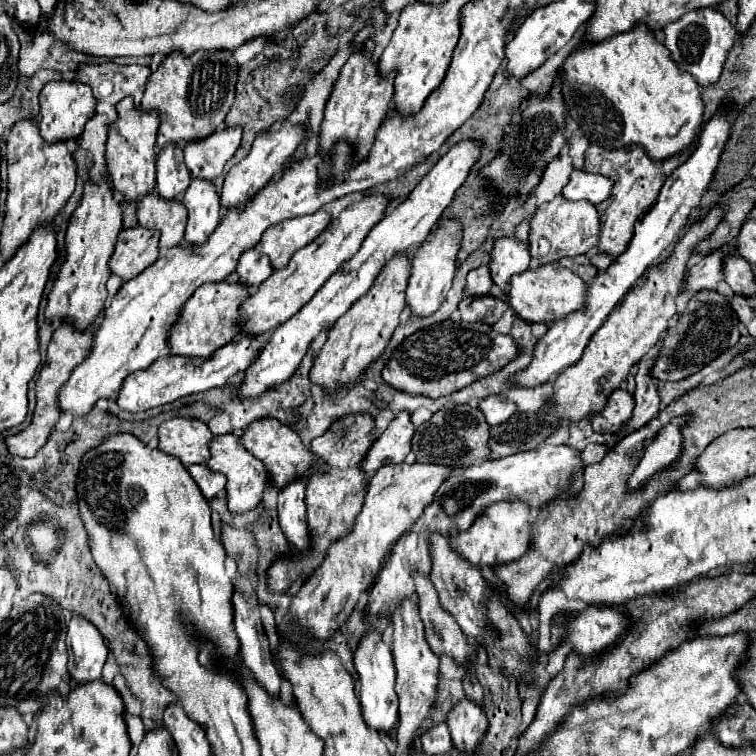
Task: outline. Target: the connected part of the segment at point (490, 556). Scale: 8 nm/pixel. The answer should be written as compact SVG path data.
M500 501L490 505L468 531L452 531L452 549L456 549L464 559L474 565L504 565L520 559L528 551L528 531L532 531L532 515L528 503Z

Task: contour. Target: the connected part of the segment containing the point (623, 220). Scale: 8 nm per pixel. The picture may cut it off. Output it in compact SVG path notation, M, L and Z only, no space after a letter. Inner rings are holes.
M694 145L690 149L686 149L684 153L676 155L674 159L666 159L664 163L654 163L646 155L646 151L642 147L626 147L626 149L618 149L618 151L606 151L606 149L600 149L600 147L590 147L586 151L586 167L584 167L584 171L602 173L602 175L616 181L610 199L606 199L604 203L598 205L598 213L600 213L598 251L600 253L608 253L612 257L618 257L618 255L622 255L626 251L626 247L628 247L628 243L632 239L636 219L642 213L646 213L652 207L652 203L656 203L660 187L664 185L668 175L678 165L682 165L692 151L694 151ZM602 223L604 223L604 231L602 231Z

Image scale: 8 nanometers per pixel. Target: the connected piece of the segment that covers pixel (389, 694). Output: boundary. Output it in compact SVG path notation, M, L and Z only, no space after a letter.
M378 633L364 635L354 653L354 665L360 677L360 703L368 727L390 735L398 723L398 695L394 691L396 669L394 669L392 649L386 643L382 643L382 637Z

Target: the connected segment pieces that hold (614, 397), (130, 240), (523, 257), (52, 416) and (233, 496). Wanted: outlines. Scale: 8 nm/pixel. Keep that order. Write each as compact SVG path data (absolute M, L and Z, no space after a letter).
M616 389L608 397L608 407L600 415L594 415L590 421L596 433L612 435L620 427L624 427L624 421L628 423L628 419L632 419L632 411L634 411L632 395L624 389Z
M144 227L122 229L114 255L110 259L112 275L118 275L122 281L130 281L150 267L158 257L158 233Z
M504 237L504 239L494 241L490 271L492 271L494 283L500 287L504 299L508 297L508 287L510 287L512 275L524 273L528 269L530 269L530 255L528 255L526 245L522 245L514 237L510 237L510 239Z
M62 323L62 325L56 327L56 331L52 335L52 341L48 345L48 359L42 365L38 381L36 381L36 409L34 409L34 419L32 419L32 423L24 431L6 437L6 447L8 447L10 455L14 455L14 457L34 457L38 453L38 449L46 443L46 439L50 435L50 429L54 427L54 423L60 417L60 413L58 413L58 387L66 383L66 379L72 373L72 369L78 363L82 363L84 357L88 355L90 347L92 347L92 335L94 335L92 327L86 329L84 333L76 331L70 323Z
M222 435L222 437L214 437L210 443L210 451L212 451L212 459L208 461L208 467L214 471L220 471L228 477L226 483L226 493L228 493L228 509L232 513L246 513L250 509L256 509L262 503L264 491L270 485L270 475L264 467L262 461L258 461L250 451L246 451L240 443L238 437L234 435Z

